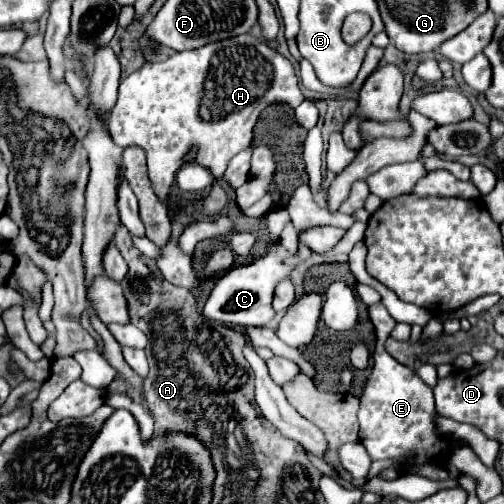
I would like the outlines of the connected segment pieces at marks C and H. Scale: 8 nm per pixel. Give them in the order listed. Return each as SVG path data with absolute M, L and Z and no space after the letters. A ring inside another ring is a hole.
M285 208L273 210L265 217L265 222L271 236L271 248L266 256L259 258L253 264L247 266L237 266L231 268L229 272L225 272L215 288L211 290L205 306L203 306L203 316L207 320L215 320L221 324L241 324L241 326L267 326L273 318L275 318L275 310L271 308L271 296L273 296L273 288L275 284L285 278L287 274L291 274L291 270L301 264L305 258L311 256L311 250L307 246L299 246L299 256L293 258L283 246L281 246L281 231L285 224L290 220L289 214Z
M243 34L237 38L207 44L197 50L177 52L165 62L147 62L137 72L129 74L119 84L119 98L111 110L109 130L115 144L121 148L135 144L147 152L149 178L157 196L167 202L173 176L181 168L181 158L191 144L199 148L195 162L205 166L215 178L221 178L227 162L247 148L247 120L257 120L265 106L289 104L291 108L297 108L303 100L305 98L299 90L293 64L269 48L265 42Z

